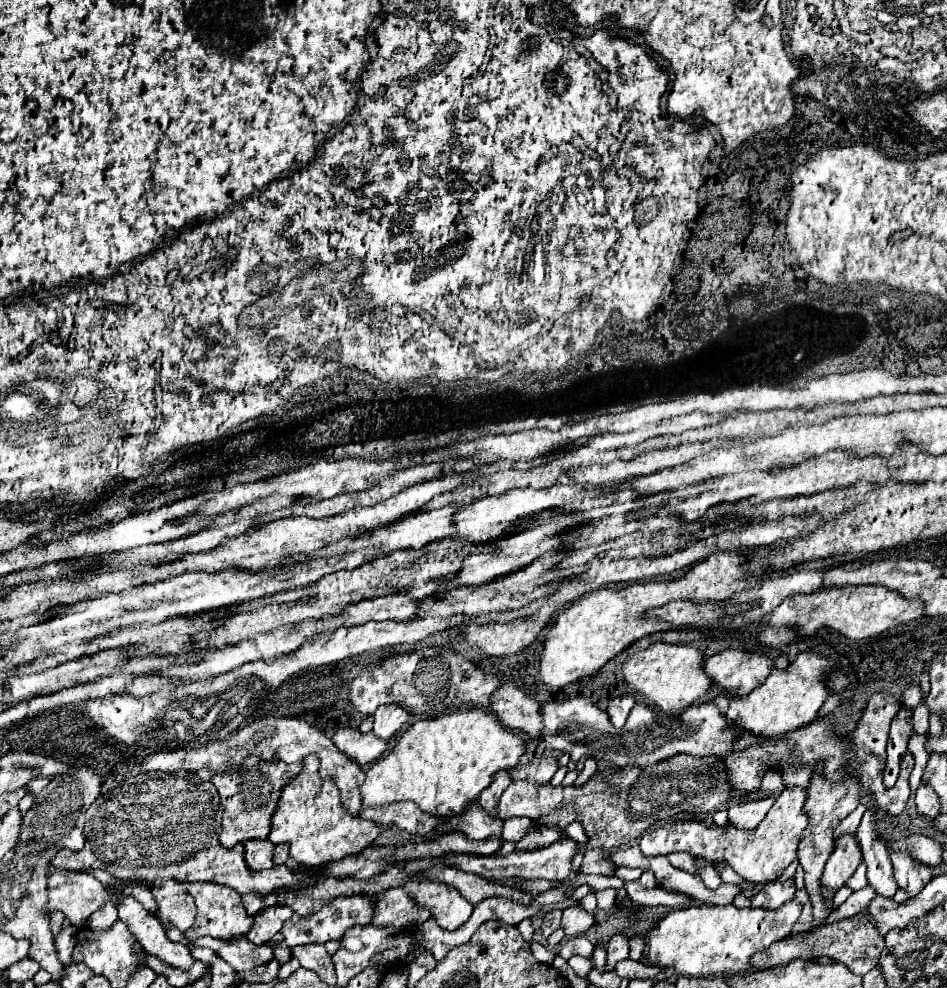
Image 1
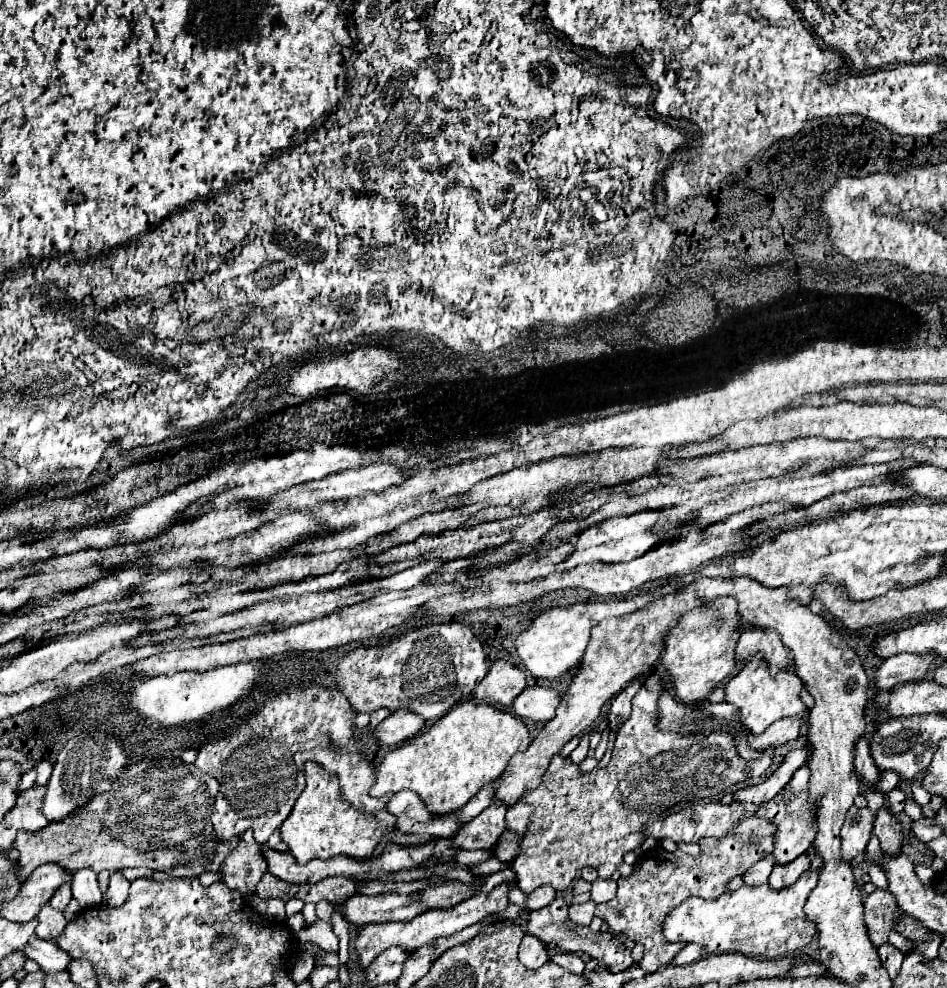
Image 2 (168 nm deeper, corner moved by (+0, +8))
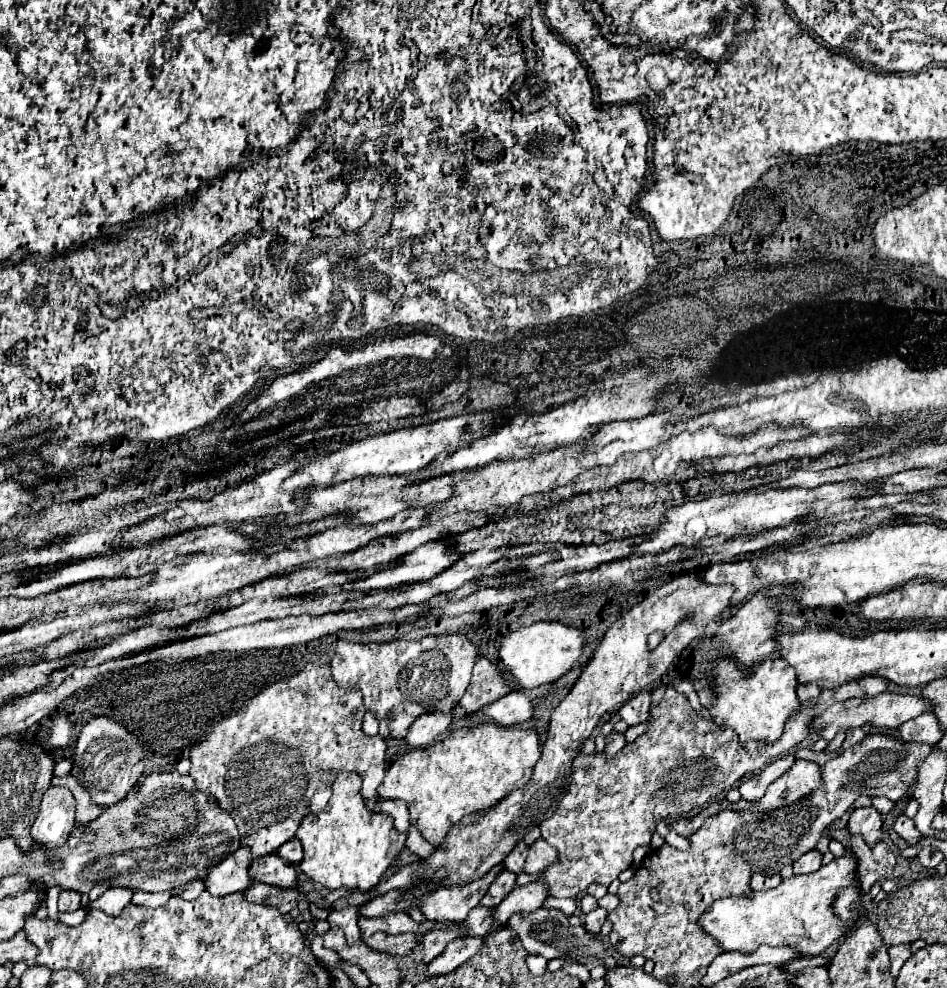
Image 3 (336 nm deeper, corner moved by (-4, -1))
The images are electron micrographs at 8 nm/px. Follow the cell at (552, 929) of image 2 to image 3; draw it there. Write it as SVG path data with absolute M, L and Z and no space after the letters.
M534 910L528 914L514 914L512 922L508 924L512 930L516 930L516 934L520 936L526 952L530 954L540 954L546 960L552 958L562 958L566 962L582 962L582 960L596 960L600 962L606 970L612 970L616 966L620 966L620 962L610 956L602 944L602 940L598 936L592 936L588 930L584 930L582 926L570 926L568 916L560 910Z

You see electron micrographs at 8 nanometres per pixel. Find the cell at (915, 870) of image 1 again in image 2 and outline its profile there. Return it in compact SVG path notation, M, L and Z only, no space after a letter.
M884 801L884 807L880 807L880 813L876 815L874 835L880 839L880 847L884 851L888 851L890 855L892 853L900 853L900 843L904 839L902 837L904 835L904 829L898 823L898 819L890 813L888 801Z

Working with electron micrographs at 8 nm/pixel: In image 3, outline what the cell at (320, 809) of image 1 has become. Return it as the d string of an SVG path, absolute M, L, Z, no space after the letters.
M340 772L332 782L332 798L320 814L306 814L296 838L304 846L304 858L298 868L314 882L336 888L374 888L392 860L404 850L404 834L392 834L392 818L368 812L360 796L360 778L354 772Z

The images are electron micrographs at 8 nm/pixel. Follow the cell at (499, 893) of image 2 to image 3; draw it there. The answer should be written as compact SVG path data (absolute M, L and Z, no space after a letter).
M532 882L526 886L514 886L514 890L500 902L500 906L496 906L492 910L492 918L498 924L506 926L512 914L534 912L536 908L540 908L546 896L548 896L548 892L538 882Z

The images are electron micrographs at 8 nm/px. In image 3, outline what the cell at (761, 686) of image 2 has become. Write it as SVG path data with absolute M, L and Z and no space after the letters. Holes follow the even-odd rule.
M782 658L767 659L758 664L748 678L742 678L734 672L732 662L716 662L714 666L714 694L716 706L712 710L714 722L724 728L732 728L740 742L746 744L750 740L758 742L776 742L784 730L786 720L800 708L800 700L796 696L795 669ZM720 678L720 686L718 686Z

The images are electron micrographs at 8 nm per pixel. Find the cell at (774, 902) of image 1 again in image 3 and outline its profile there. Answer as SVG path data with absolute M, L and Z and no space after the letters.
M812 850L812 852L808 852L808 854L804 854L804 856L800 856L800 858L796 860L796 874L814 872L814 870L818 870L820 866L822 866L822 856L820 856L816 850Z

